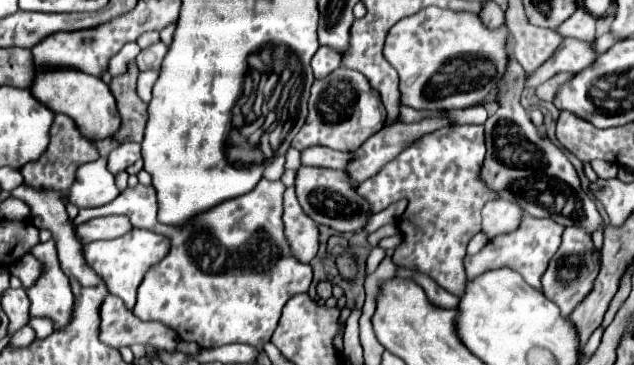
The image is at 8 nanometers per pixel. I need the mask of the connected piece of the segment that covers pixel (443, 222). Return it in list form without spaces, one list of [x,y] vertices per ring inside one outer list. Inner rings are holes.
[[[481,124],[445,126],[413,140],[401,150],[401,154],[397,154],[397,158],[393,158],[373,178],[359,186],[359,192],[365,196],[365,200],[369,200],[373,214],[381,212],[399,198],[409,200],[407,210],[397,226],[403,240],[393,254],[393,262],[405,268],[397,268],[395,276],[415,280],[425,290],[427,298],[441,308],[459,306],[459,296],[465,294],[467,280],[463,266],[465,248],[479,232],[479,212],[485,202],[499,198],[497,192],[493,192],[493,188],[481,180],[485,152],[485,132]],[[421,272],[431,274],[433,280]]]

